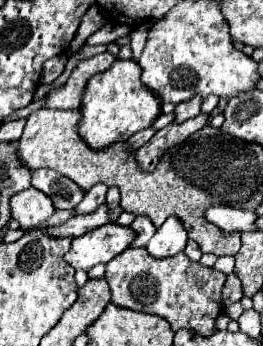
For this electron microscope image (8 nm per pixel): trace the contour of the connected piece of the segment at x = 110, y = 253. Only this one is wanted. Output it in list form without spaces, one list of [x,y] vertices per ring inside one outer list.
[[[106,224],[86,232],[80,238],[72,240],[70,250],[66,252],[64,260],[74,270],[90,270],[96,264],[106,264],[120,252],[124,252],[130,242],[134,240],[134,230],[120,226],[120,224]]]

